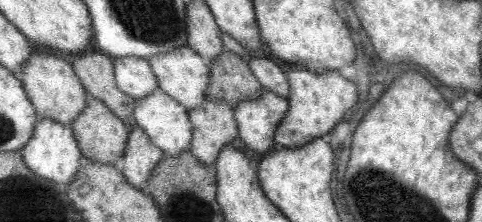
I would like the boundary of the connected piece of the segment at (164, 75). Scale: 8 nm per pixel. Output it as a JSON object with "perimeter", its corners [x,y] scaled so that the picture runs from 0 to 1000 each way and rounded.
{"perimeter":[[[390,203],[369,212],[349,239],[324,243],[307,257],[305,270],[317,306],[320,333],[326,342],[330,401],[340,423],[353,428],[353,441],[376,464],[388,500],[402,491],[407,473],[419,473],[419,455],[427,450],[429,396],[434,396],[436,297],[434,279],[398,225]]]}

